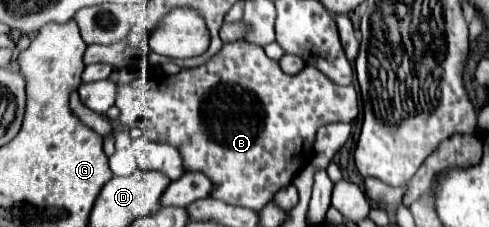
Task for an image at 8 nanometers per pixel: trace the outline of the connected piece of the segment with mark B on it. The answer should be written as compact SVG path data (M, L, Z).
M234 41L234 43L226 43L222 47L220 53L216 53L214 59L210 59L206 65L202 67L194 67L194 69L182 69L178 75L160 75L156 79L134 79L128 85L118 87L118 95L116 95L116 107L120 109L120 123L124 127L138 127L142 131L140 137L146 137L150 141L166 141L170 145L174 145L182 157L186 157L186 171L202 171L206 173L212 181L214 181L214 189L210 191L210 197L214 199L222 199L230 205L246 205L248 209L262 209L278 189L286 187L292 183L292 179L296 177L296 173L302 171L302 167L314 157L314 141L316 141L316 133L320 127L330 125L330 123L352 123L358 117L360 109L358 103L358 93L352 85L336 85L334 81L330 81L320 69L316 69L314 65L306 65L302 69L302 73L298 75L286 75L280 65L276 61L272 61L270 57L266 57L264 49L258 45L246 45L246 41Z

